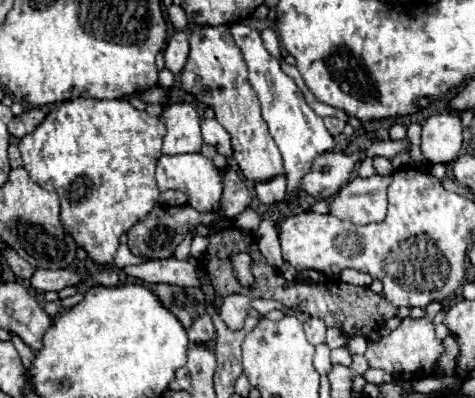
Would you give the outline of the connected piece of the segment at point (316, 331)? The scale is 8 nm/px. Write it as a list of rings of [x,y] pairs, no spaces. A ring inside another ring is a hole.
[[[308,318],[304,322],[304,332],[306,332],[308,342],[314,344],[314,346],[318,346],[318,344],[322,344],[326,340],[326,326],[324,326],[324,322],[320,318]]]

